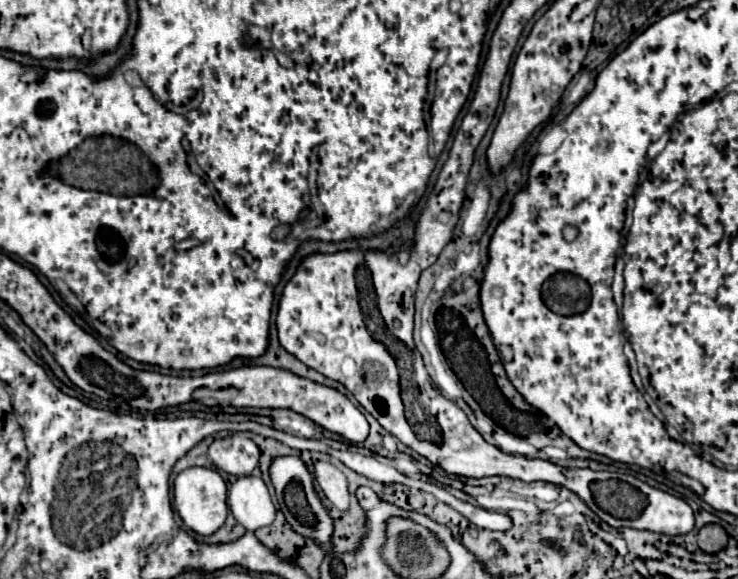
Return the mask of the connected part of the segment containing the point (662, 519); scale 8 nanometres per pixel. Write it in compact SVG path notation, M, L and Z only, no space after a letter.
M631 481L635 489L645 493L647 507L643 513L635 519L617 519L613 517L613 527L633 527L633 529L645 529L653 533L665 533L665 535L685 535L693 531L695 517L693 509L679 497L673 497L665 491L653 489L643 481Z

